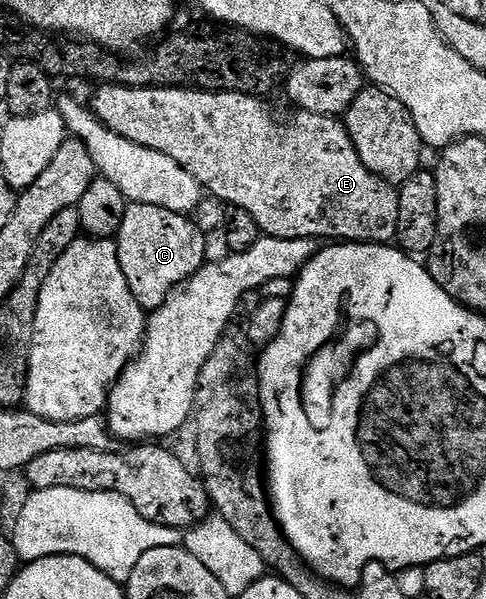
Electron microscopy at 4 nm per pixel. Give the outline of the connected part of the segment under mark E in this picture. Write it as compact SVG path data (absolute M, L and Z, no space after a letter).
M100 84L97 87L97 92L92 96L92 102L90 102L90 109L96 117L108 127L111 132L118 134L122 138L126 138L130 142L134 142L138 146L146 146L150 150L158 150L158 154L169 155L170 158L178 162L178 166L188 171L190 175L196 179L203 191L210 197L217 196L224 204L230 205L233 209L240 209L245 211L246 214L250 214L250 217L254 218L254 222L257 223L259 231L266 236L273 236L274 238L286 238L287 240L293 240L294 238L302 238L303 240L315 240L317 242L351 242L353 244L387 244L395 241L396 231L398 230L398 198L400 197L399 191L393 185L387 184L382 178L378 178L372 173L369 168L364 165L362 158L358 158L358 150L354 146L354 142L350 138L347 128L344 126L343 119L334 116L323 116L322 114L310 114L309 112L297 111L296 116L283 116L280 112L275 112L274 109L268 105L261 97L247 96L245 92L205 92L195 86L189 86L187 88L125 88L119 84Z

